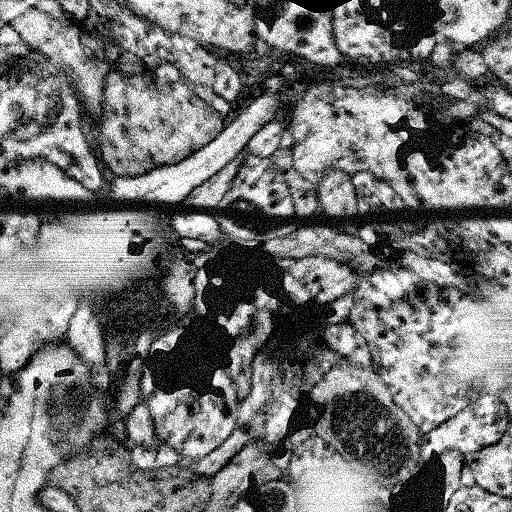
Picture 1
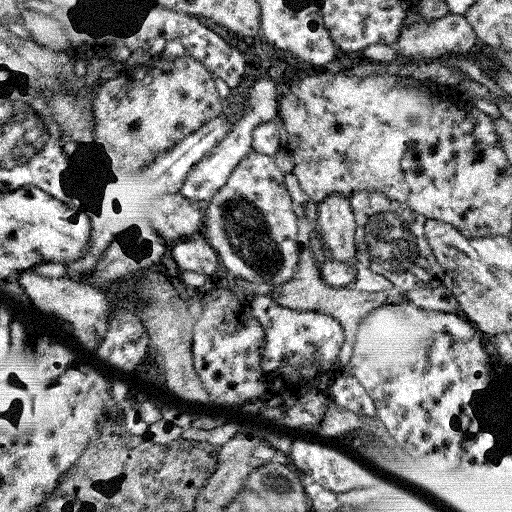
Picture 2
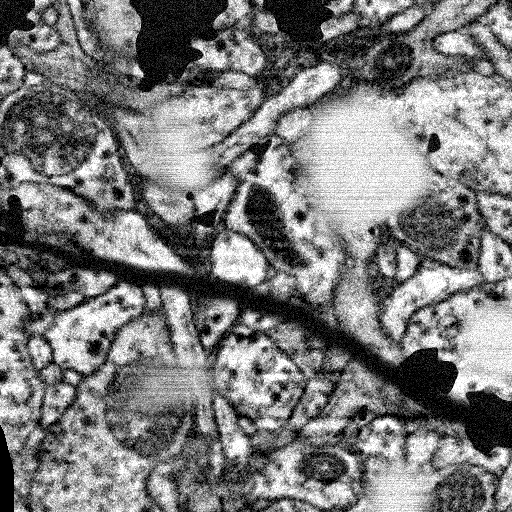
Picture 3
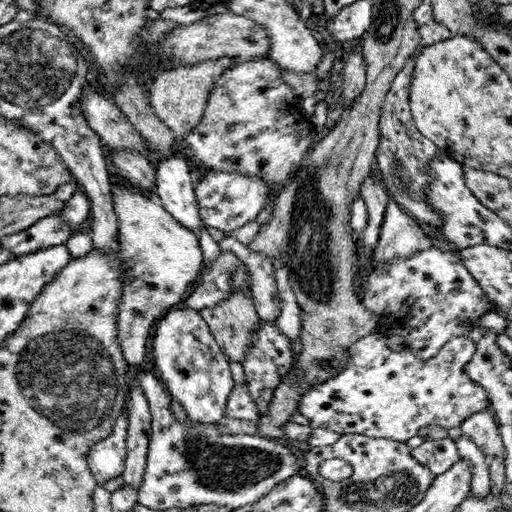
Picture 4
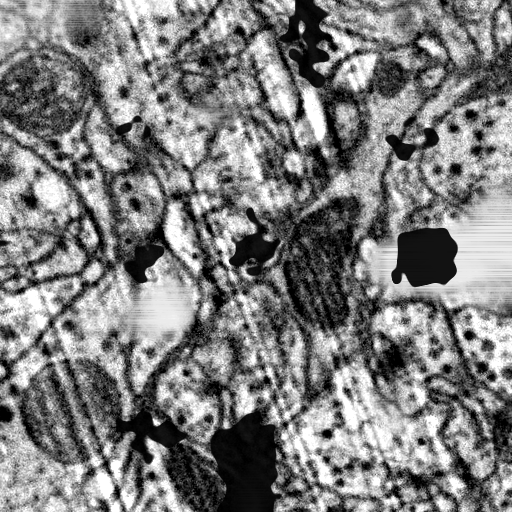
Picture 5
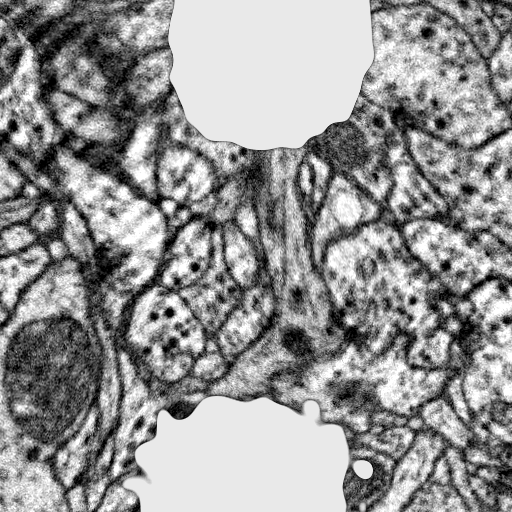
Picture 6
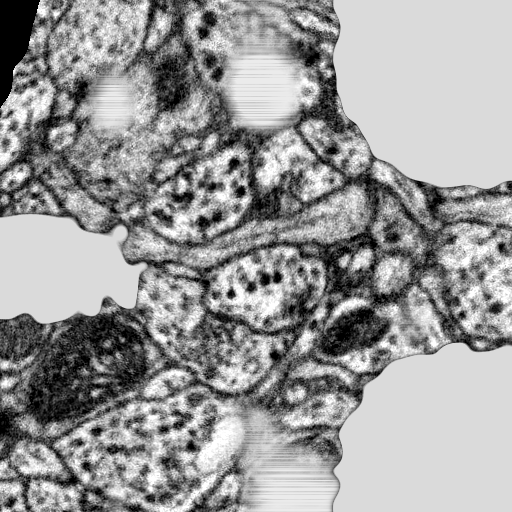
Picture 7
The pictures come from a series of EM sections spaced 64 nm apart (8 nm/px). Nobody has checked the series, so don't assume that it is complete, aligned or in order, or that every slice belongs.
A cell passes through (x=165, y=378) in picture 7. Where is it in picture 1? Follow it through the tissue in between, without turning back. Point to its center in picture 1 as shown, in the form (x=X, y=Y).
(x=350, y=344)

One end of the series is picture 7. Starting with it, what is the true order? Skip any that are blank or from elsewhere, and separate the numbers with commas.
7, 2, 1, 3, 6, 4, 5

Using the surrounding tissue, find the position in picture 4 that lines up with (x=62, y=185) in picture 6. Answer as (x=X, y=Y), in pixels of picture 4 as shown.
(x=100, y=190)

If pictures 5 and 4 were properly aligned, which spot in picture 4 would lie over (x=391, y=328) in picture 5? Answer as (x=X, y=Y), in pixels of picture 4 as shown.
(x=395, y=284)

